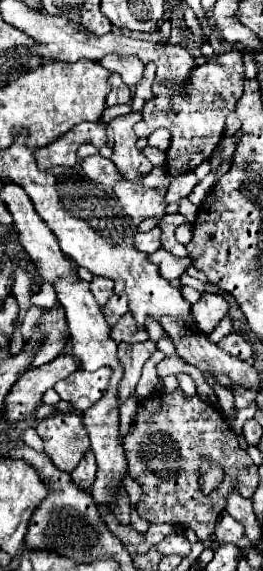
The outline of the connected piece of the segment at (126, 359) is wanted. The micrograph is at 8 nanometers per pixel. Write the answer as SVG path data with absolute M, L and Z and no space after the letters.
M145 341L145 343L137 343L137 345L121 345L117 351L119 363L123 367L123 377L117 389L117 401L119 405L135 391L137 381L141 377L141 367L143 363L155 353L155 343L153 341Z

